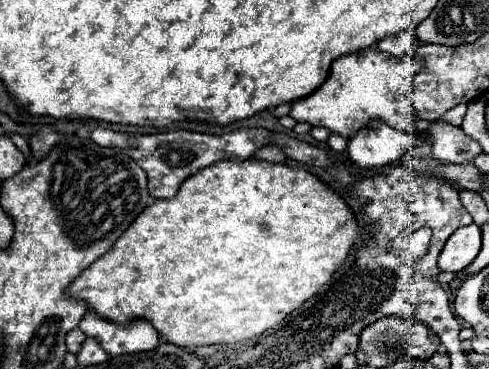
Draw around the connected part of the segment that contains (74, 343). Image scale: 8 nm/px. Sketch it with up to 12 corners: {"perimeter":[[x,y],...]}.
{"perimeter":[[79,327],[69,331],[67,349],[77,353],[85,333]]}

